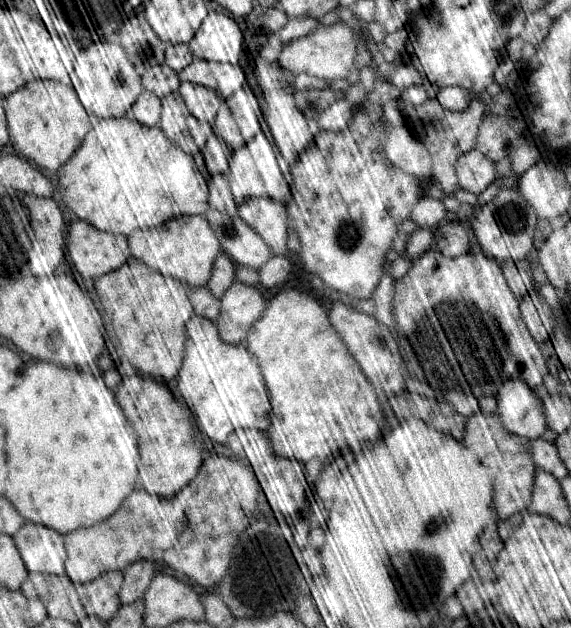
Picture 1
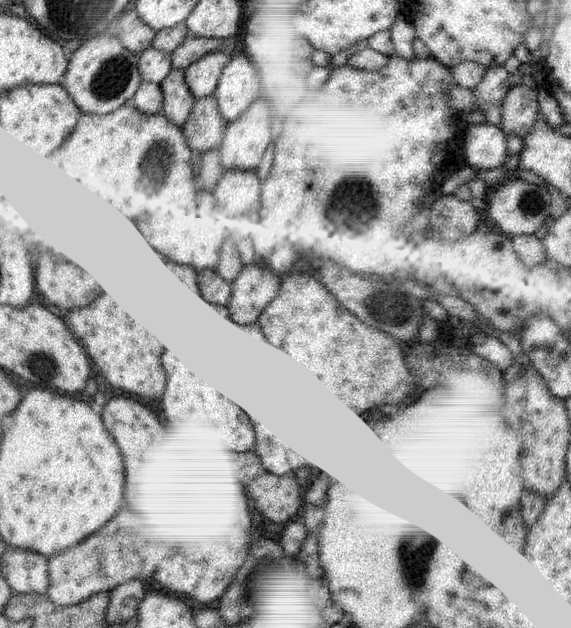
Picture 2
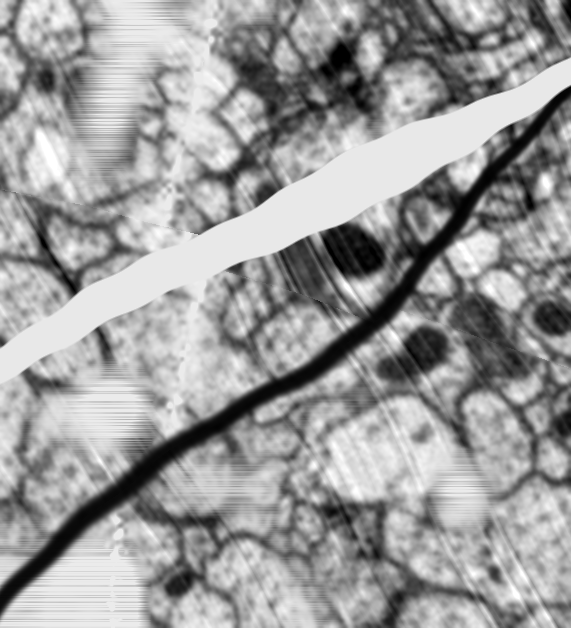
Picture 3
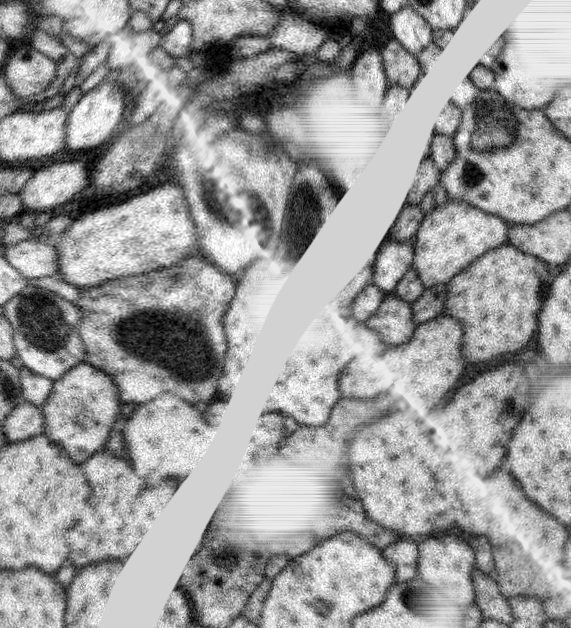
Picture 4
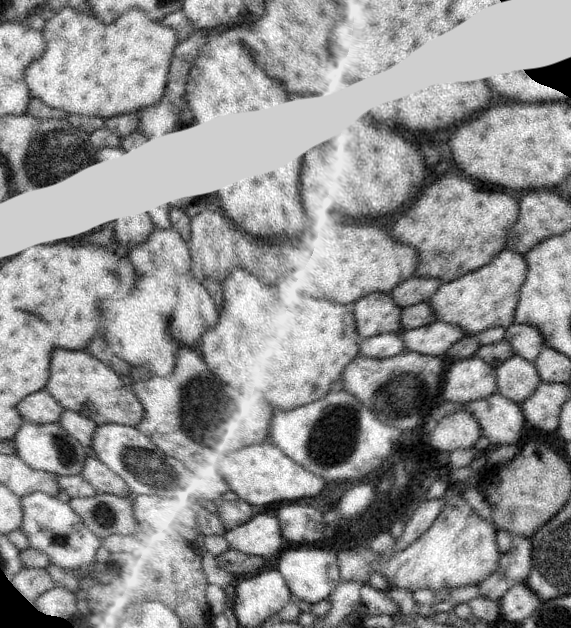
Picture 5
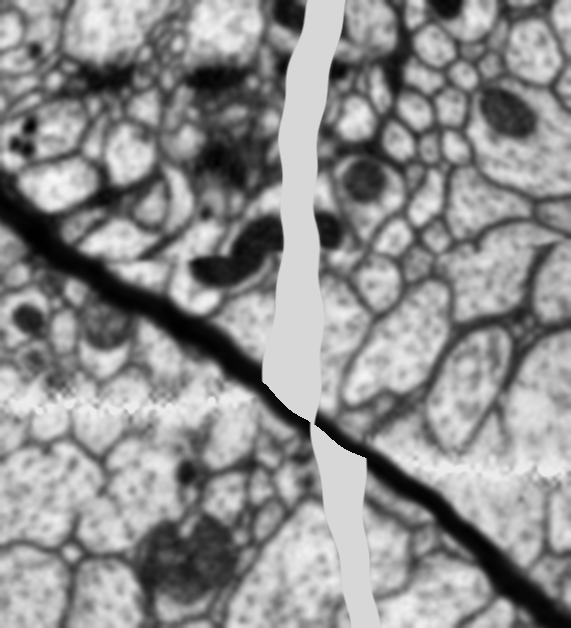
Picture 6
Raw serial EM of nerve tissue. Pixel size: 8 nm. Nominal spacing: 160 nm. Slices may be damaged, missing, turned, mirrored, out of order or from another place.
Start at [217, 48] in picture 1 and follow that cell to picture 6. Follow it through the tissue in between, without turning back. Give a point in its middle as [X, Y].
[432, 45]

